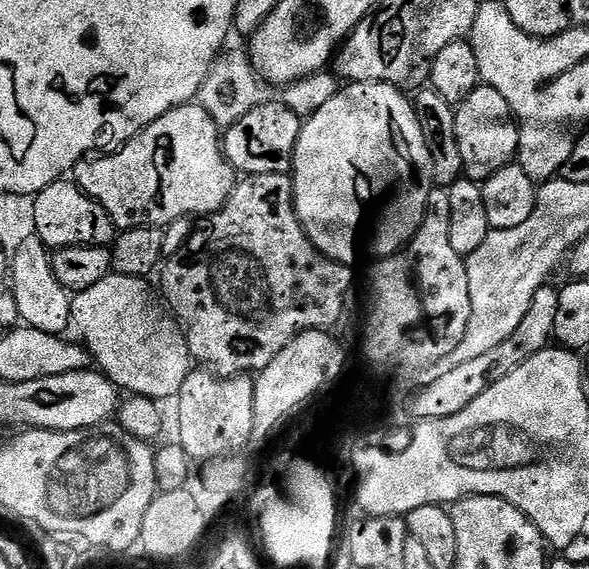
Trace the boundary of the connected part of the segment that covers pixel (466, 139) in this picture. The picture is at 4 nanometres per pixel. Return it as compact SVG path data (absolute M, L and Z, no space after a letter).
M487 86L476 88L462 103L455 105L455 109L454 134L458 138L458 150L462 154L462 166L467 179L486 181L517 159L520 125L512 115L506 98L502 98L498 90Z

